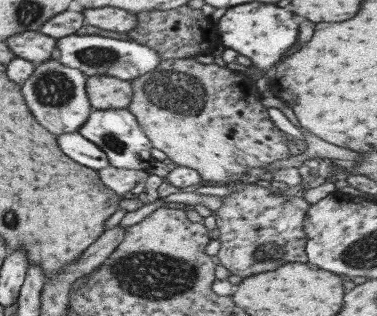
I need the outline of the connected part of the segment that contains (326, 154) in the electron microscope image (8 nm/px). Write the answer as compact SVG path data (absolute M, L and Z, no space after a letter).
M300 124L298 128L305 136L306 147L291 157L274 161L269 165L262 165L261 167L269 170L259 178L259 181L263 184L268 184L271 181L272 176L275 171L278 170L278 167L299 168L307 159L316 158L322 162L331 161L333 159L361 161L361 156L357 152L330 144L310 133L309 130L304 129Z

